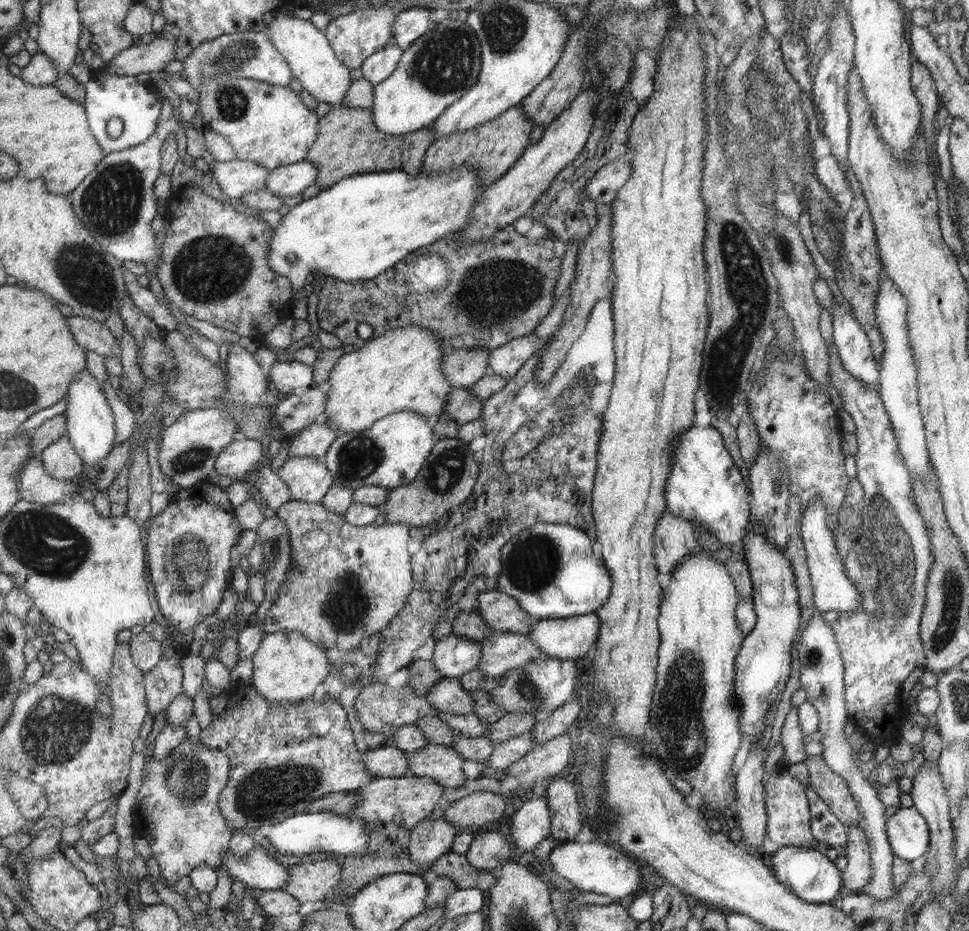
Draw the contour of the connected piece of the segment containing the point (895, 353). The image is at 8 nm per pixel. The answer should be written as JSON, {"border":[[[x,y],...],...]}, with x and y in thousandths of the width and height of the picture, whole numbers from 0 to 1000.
{"border":[[[914,295],[908,296],[908,309],[904,317],[902,340],[906,354],[910,358],[912,378],[906,388],[908,404],[907,424],[913,435],[914,443],[921,450],[922,460],[925,462],[926,472],[929,474],[930,489],[938,502],[941,511],[953,517],[962,506],[961,490],[958,484],[957,467],[955,464],[954,445],[949,437],[949,419],[946,417],[946,405],[949,396],[942,381],[942,374],[938,362],[938,324],[930,311],[917,301]]]}

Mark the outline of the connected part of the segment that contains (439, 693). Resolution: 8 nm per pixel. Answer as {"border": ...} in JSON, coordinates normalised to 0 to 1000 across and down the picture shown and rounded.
{"border":[[[456,727],[438,749],[453,765],[461,765],[469,769],[487,766],[487,749],[484,742],[474,735],[473,729]]]}

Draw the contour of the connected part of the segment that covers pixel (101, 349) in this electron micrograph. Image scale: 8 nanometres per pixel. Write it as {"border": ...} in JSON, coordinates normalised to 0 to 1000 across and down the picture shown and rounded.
{"border":[[[72,339],[70,350],[74,354],[76,365],[85,374],[99,378],[103,382],[122,381],[124,373],[122,363],[107,347],[90,340]]]}

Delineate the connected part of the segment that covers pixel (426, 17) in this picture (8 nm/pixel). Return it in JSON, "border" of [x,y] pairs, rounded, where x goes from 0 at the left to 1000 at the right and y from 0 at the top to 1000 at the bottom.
{"border":[[[423,9],[410,14],[406,21],[406,47],[420,53],[429,41],[444,31],[444,23],[445,12],[438,9]]]}

